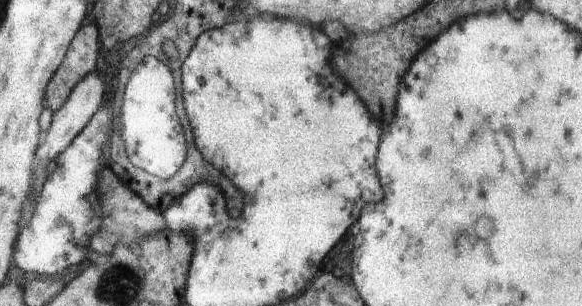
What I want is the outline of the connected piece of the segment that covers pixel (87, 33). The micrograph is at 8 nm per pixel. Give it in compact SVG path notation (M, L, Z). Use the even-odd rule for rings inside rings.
M88 21L77 31L59 69L49 82L45 105L51 111L59 111L76 89L77 83L89 74L89 71L95 69L95 57L97 57L97 27L93 25L93 21Z

